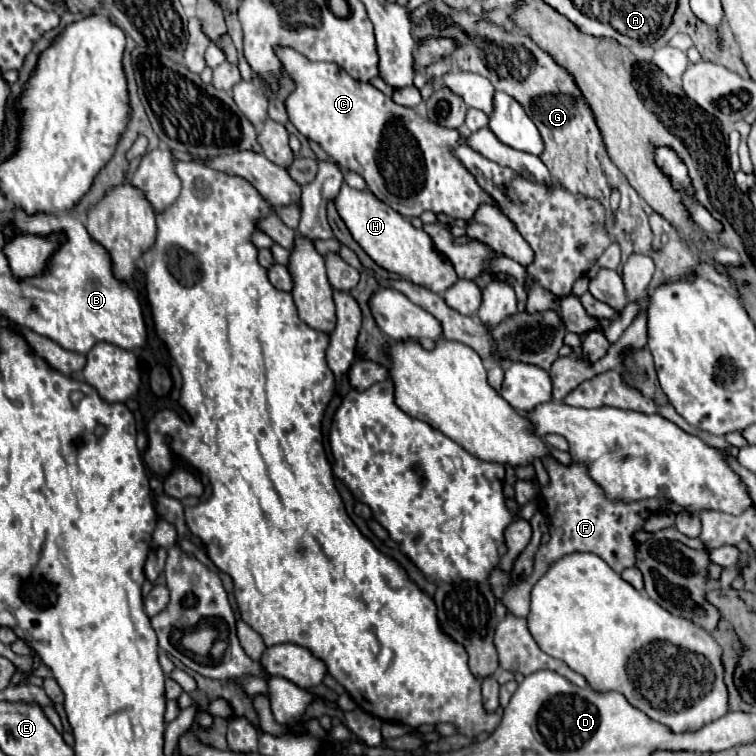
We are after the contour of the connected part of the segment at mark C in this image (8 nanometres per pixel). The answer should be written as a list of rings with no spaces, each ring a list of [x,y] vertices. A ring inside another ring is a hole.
[[[277,45],[275,53],[277,53],[277,59],[281,61],[283,75],[295,83],[295,89],[283,101],[289,121],[297,127],[301,135],[319,143],[335,163],[361,175],[369,191],[375,197],[381,197],[385,203],[389,203],[397,213],[405,215],[407,219],[413,219],[429,209],[433,213],[445,211],[451,217],[467,221],[473,217],[479,203],[483,201],[493,203],[491,197],[479,189],[473,175],[451,153],[451,149],[457,143],[461,143],[459,131],[445,129],[437,123],[427,121],[417,111],[393,103],[391,97],[383,95],[373,85],[349,77],[349,73],[345,73],[345,69],[341,69],[339,65],[309,61],[305,55],[285,45]]]

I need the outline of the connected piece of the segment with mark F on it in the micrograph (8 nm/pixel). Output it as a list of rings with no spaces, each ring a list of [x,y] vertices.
[[[543,457],[543,467],[549,475],[549,485],[539,489],[539,497],[543,501],[543,513],[551,519],[549,523],[555,525],[555,535],[551,535],[547,545],[541,545],[535,555],[535,571],[529,579],[517,581],[509,587],[505,597],[501,599],[503,605],[515,613],[517,617],[527,617],[529,613],[529,591],[533,583],[545,573],[545,569],[561,559],[563,555],[575,551],[587,551],[599,555],[615,573],[621,573],[627,567],[635,565],[635,533],[643,529],[643,523],[649,515],[665,509],[669,503],[657,497],[645,501],[609,501],[601,485],[597,485],[591,475],[589,467],[579,461],[571,461],[569,465],[559,463],[553,457]]]

